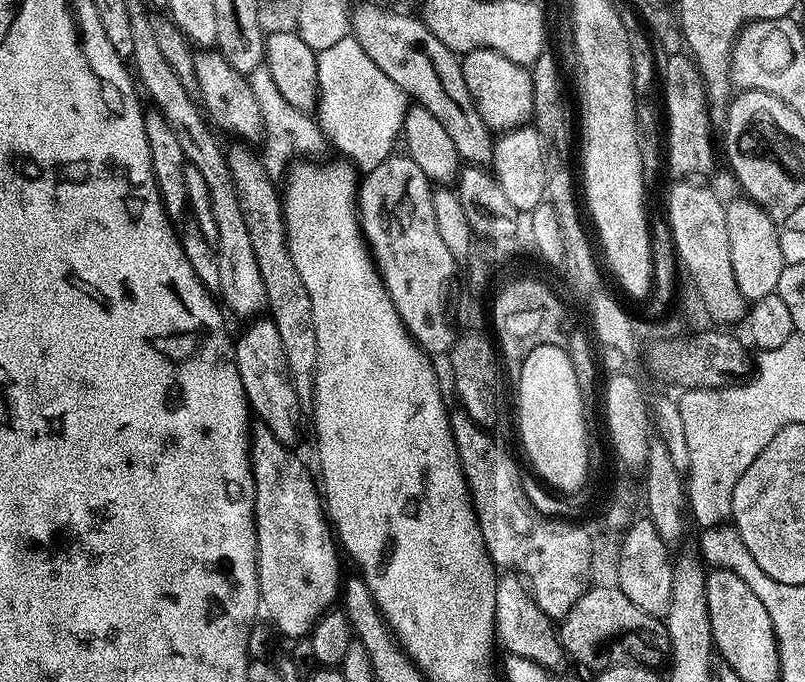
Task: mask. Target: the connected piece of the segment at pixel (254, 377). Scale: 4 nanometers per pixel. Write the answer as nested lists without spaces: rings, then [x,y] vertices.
[[[256,318],[239,337],[234,340],[234,355],[238,374],[242,378],[242,386],[246,390],[248,407],[253,413],[260,415],[259,423],[278,438],[278,442],[296,446],[300,440],[300,415],[302,409],[298,402],[298,394],[288,374],[288,363],[282,350],[282,338],[278,338],[278,330],[270,318]]]

